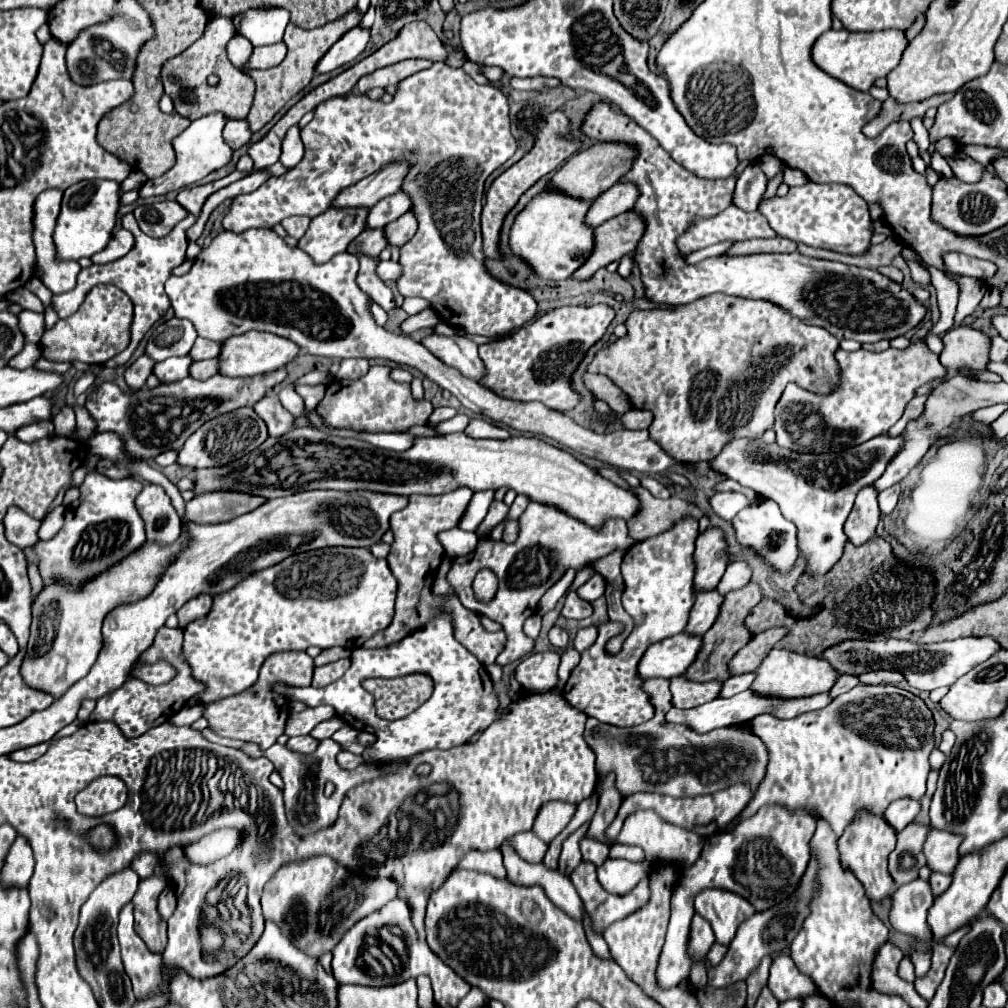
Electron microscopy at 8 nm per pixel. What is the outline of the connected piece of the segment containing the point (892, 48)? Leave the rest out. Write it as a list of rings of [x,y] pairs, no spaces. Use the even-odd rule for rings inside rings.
[[[827,30],[811,50],[815,66],[819,66],[829,76],[845,82],[847,86],[869,92],[877,78],[887,76],[901,60],[903,50],[907,48],[905,34],[899,30],[881,30],[881,32],[849,32],[849,30]]]

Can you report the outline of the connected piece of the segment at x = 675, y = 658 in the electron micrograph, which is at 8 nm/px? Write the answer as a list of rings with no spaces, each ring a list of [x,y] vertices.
[[[685,632],[669,636],[657,644],[651,644],[639,664],[641,680],[649,680],[649,678],[669,680],[681,676],[695,660],[699,646],[701,646],[701,638],[689,636]]]

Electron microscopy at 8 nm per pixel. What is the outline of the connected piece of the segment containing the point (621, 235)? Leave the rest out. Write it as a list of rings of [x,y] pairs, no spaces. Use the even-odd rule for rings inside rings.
[[[633,212],[619,214],[611,220],[607,220],[605,224],[597,226],[593,252],[591,252],[589,260],[585,260],[585,264],[577,272],[573,272],[571,278],[589,280],[599,268],[603,268],[615,260],[621,260],[623,256],[633,252],[637,246],[637,240],[641,238],[643,228],[645,228],[643,220]]]

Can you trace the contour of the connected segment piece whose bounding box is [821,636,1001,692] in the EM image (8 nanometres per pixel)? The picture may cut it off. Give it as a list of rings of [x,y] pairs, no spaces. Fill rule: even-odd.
[[[959,638],[937,644],[915,644],[909,640],[843,640],[833,648],[827,648],[821,656],[837,670],[837,674],[859,676],[877,668],[893,668],[905,676],[905,680],[919,690],[935,690],[939,686],[951,686],[957,678],[967,674],[971,668],[987,660],[1001,646],[985,638]]]

